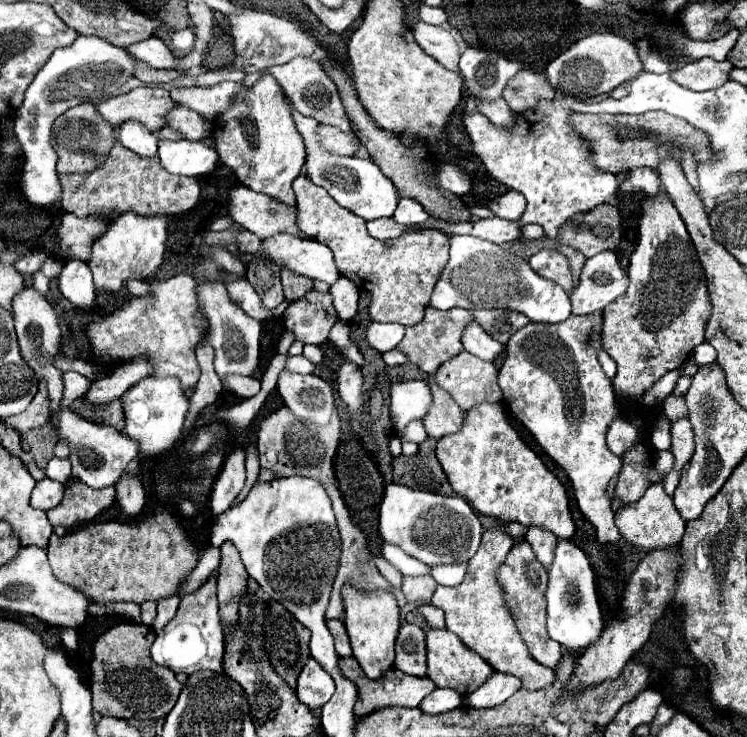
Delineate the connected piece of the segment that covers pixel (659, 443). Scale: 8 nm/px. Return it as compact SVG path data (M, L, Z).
M658 422L656 428L652 430L650 444L656 452L660 450L670 450L670 436L668 436L668 422Z

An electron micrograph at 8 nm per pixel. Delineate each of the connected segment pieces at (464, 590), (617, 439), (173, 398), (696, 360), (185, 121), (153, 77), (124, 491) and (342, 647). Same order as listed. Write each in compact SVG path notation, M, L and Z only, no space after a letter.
M498 524L496 528L484 530L482 544L470 560L464 582L454 588L438 586L432 596L432 604L444 610L446 628L452 630L460 640L464 640L468 648L480 652L480 656L484 656L484 660L488 660L488 664L492 664L496 672L522 678L522 688L526 690L540 690L556 680L556 672L544 668L528 654L528 648L520 640L520 634L516 632L516 624L508 608L504 608L504 594L496 584L496 572L500 564L506 560L506 554L512 546L514 538L506 532L506 524Z
M618 418L616 422L612 422L608 430L608 448L614 454L622 456L628 448L634 448L636 440L638 440L638 430L634 424L630 424L624 418Z
M148 376L124 392L122 396L126 416L124 432L140 444L140 454L158 456L176 444L190 408L190 394L192 388L184 388L182 382L172 376L166 378Z
M702 342L700 346L696 346L696 348L694 348L694 352L692 352L692 356L690 356L690 360L688 360L688 362L696 364L696 366L712 364L712 362L716 362L716 350L714 350L710 344Z
M176 106L174 110L168 112L168 128L176 130L178 134L182 134L186 140L202 140L204 136L210 136L210 122L206 118L202 118L200 114Z
M144 62L140 64L140 68L136 68L136 78L140 78L146 84L168 84L176 80L178 76L182 76L180 70L158 70Z
M122 474L118 484L116 484L116 492L118 492L116 500L126 514L136 516L142 512L142 508L146 504L146 494L142 488L142 482L136 476Z
M326 620L326 626L334 636L334 644L336 644L338 656L352 656L350 640L348 640L348 634L346 634L346 628L344 628L342 620Z

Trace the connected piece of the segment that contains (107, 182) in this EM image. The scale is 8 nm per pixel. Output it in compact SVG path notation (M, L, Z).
M116 142L102 166L98 166L94 172L88 174L62 174L60 176L60 186L62 186L62 208L66 212L76 214L78 218L88 218L88 216L102 216L108 224L112 224L120 214L134 212L140 216L176 216L192 210L198 200L200 200L200 184L196 178L190 176L176 176L170 174L168 170L162 168L158 158L142 158L134 154L132 150L124 148L120 142Z

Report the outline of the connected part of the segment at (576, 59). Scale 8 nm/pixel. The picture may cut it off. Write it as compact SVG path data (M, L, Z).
M592 34L578 40L572 48L568 48L556 60L552 60L546 68L546 80L556 92L564 96L592 98L612 92L616 86L636 78L640 72L642 62L632 42L616 34Z

